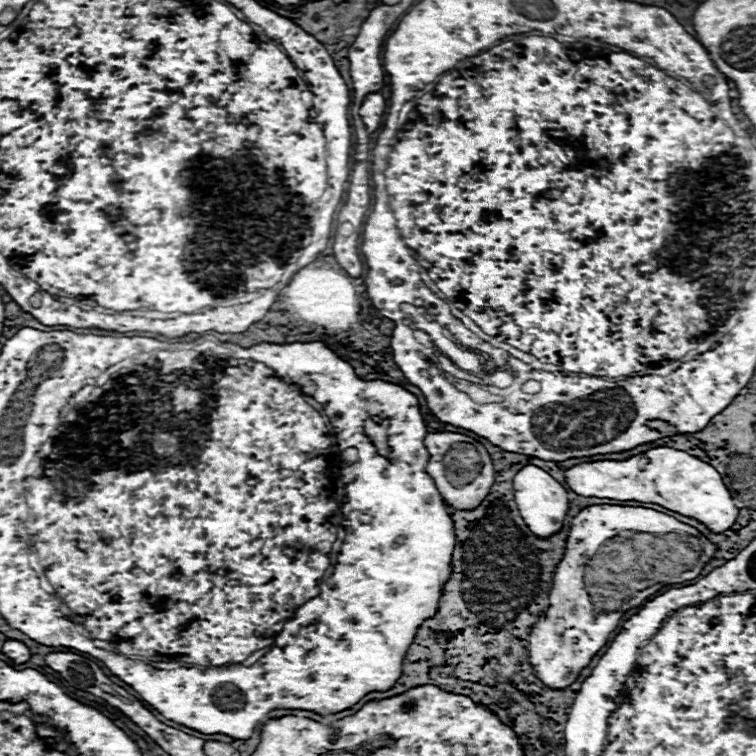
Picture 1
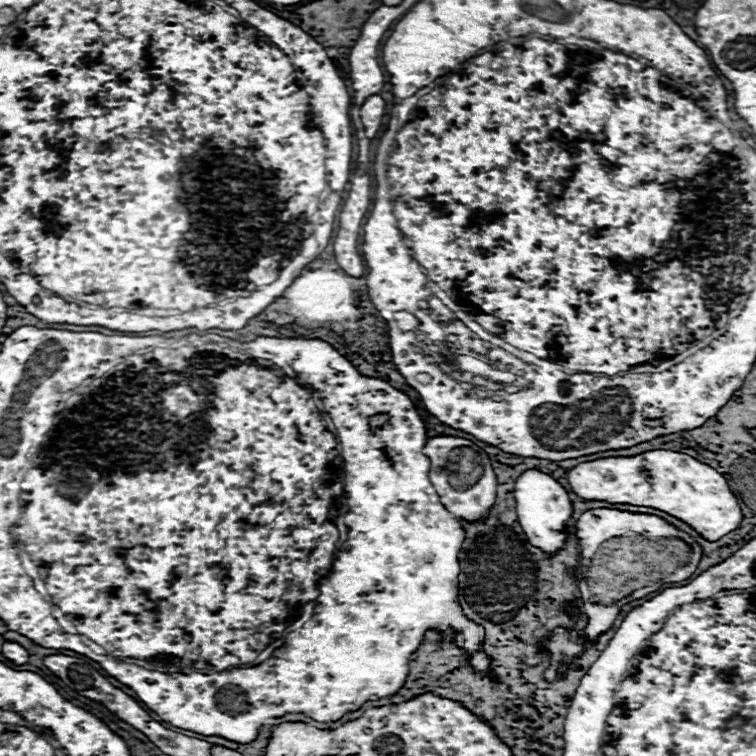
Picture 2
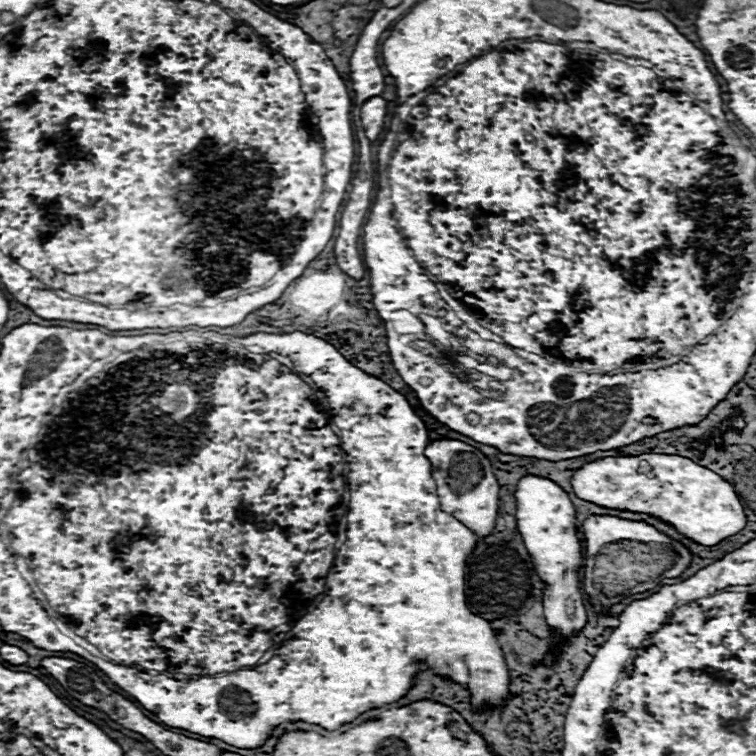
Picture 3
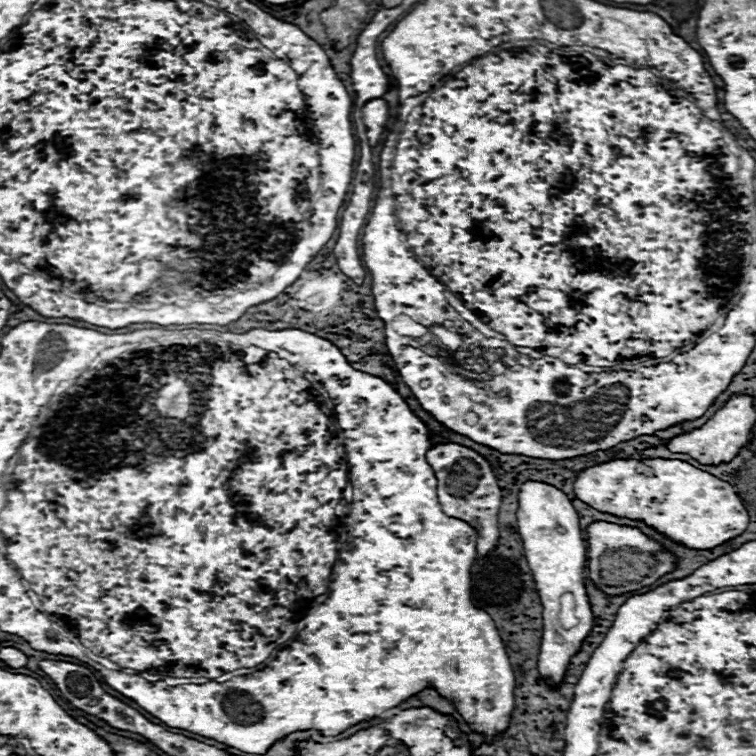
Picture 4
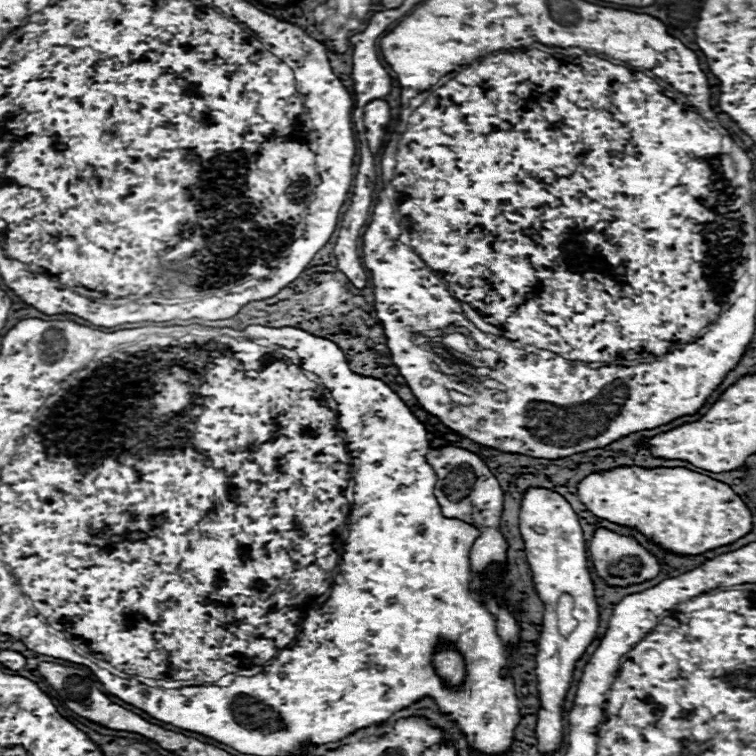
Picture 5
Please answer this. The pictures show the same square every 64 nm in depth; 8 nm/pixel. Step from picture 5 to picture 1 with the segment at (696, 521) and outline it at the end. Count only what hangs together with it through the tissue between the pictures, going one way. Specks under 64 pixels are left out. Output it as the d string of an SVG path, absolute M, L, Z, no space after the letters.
M652 448L628 460L600 460L584 462L566 470L566 484L578 496L612 498L612 500L636 500L660 504L686 518L694 518L710 532L720 534L738 518L738 508L722 480L722 476L710 464L690 456L688 452L674 448Z

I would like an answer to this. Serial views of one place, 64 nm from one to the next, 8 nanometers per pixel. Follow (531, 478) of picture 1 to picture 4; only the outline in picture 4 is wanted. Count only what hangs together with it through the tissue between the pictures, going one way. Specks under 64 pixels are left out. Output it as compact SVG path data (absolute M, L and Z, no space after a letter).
M532 480L522 484L522 490L518 494L518 532L522 536L524 554L544 606L544 630L538 654L538 672L554 686L560 686L568 670L570 658L578 654L584 638L588 638L594 628L594 614L584 578L588 560L586 540L582 538L578 512L574 510L568 496L550 484Z

